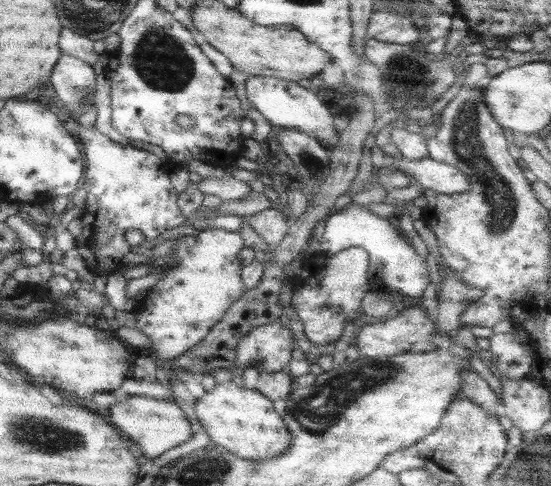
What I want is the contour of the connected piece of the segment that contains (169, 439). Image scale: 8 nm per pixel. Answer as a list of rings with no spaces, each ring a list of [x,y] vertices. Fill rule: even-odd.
[[[140,395],[127,396],[122,401],[116,400],[110,405],[112,426],[124,437],[130,439],[135,445],[142,447],[142,457],[156,459],[158,455],[187,441],[192,433],[190,423],[184,412],[174,403],[167,399],[150,399]]]

